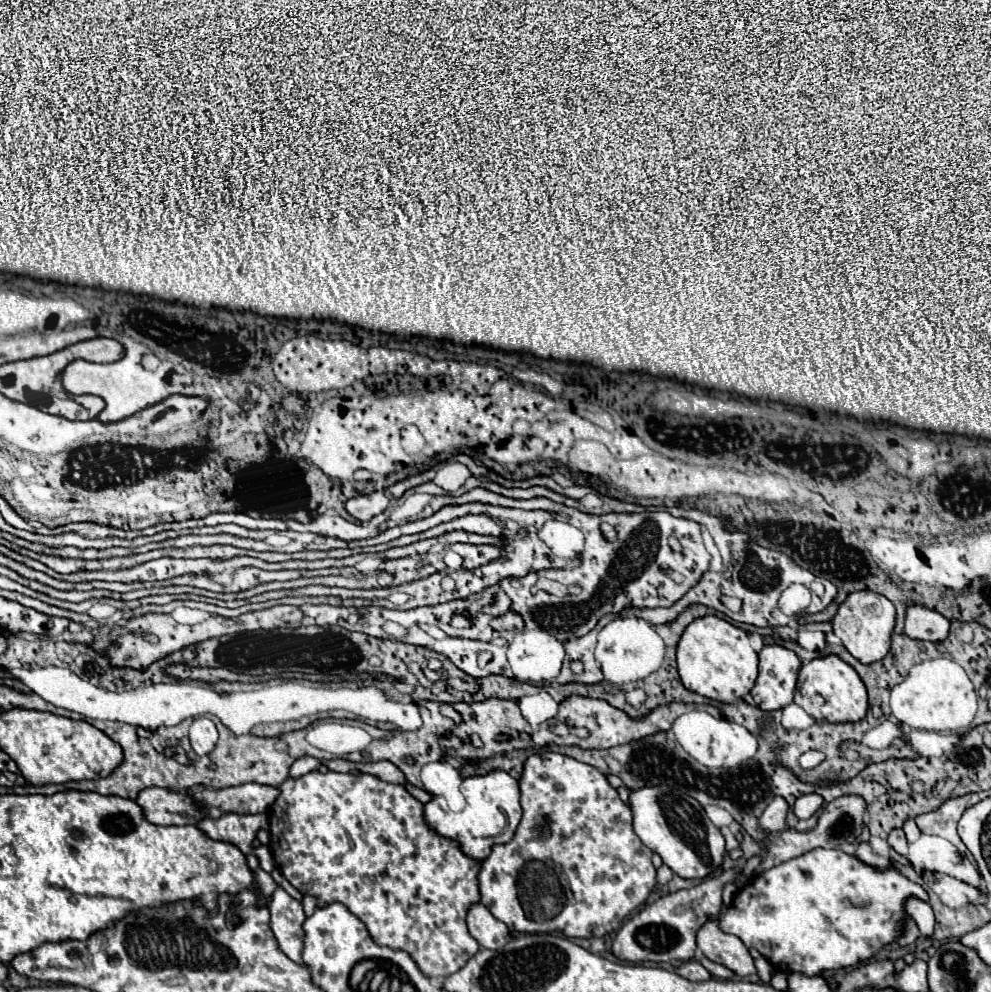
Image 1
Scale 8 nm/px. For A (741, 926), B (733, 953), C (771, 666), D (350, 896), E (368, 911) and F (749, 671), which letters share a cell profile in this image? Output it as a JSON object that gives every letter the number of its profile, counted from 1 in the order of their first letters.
{"A":1,"B":2,"C":3,"D":4,"E":4,"F":5}

